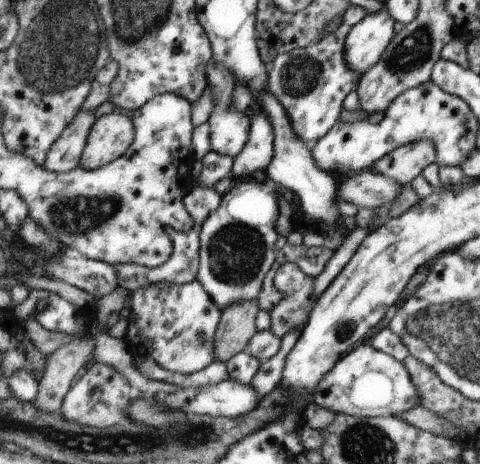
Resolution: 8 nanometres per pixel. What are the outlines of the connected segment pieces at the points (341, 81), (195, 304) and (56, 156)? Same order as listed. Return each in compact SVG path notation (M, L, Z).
M351 5L347 10L341 26L322 37L309 48L295 49L291 52L278 53L269 71L267 92L275 94L285 106L295 134L308 146L321 140L341 118L343 100L358 87L359 76L351 72L346 56L346 40L351 27L366 14L360 6Z
M198 279L181 286L173 285L171 288L147 285L133 293L125 339L135 357L153 358L157 364L171 372L190 375L216 361L216 334L222 322L222 310Z
M81 110L47 155L45 168L51 172L69 172L81 167L92 126L97 122L94 110Z

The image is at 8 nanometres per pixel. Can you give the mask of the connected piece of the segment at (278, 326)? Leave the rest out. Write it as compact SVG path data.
M288 262L274 270L274 283L283 294L283 300L270 310L271 332L279 338L285 338L293 328L305 330L309 316L315 308L315 278L310 279L297 264Z

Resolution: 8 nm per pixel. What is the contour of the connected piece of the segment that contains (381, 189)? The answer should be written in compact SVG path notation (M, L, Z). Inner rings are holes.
M372 170L348 176L338 187L338 194L341 200L351 202L356 209L379 208L389 206L401 189L395 180Z

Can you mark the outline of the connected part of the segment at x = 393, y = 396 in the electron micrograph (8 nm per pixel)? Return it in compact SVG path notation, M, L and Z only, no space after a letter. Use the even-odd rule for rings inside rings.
M363 343L344 355L323 378L313 403L336 414L343 413L354 417L397 417L402 412L420 406L418 400L418 389L410 380L406 366L387 353Z

